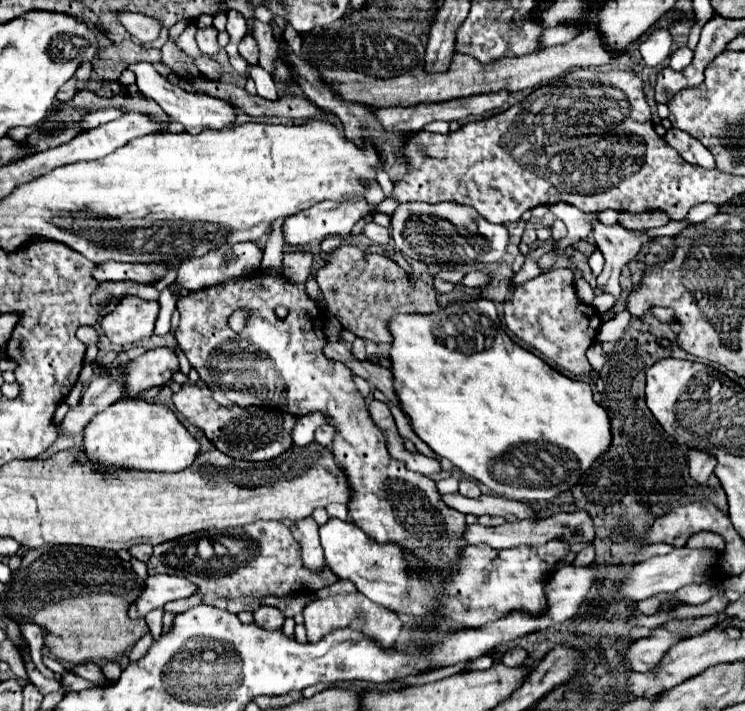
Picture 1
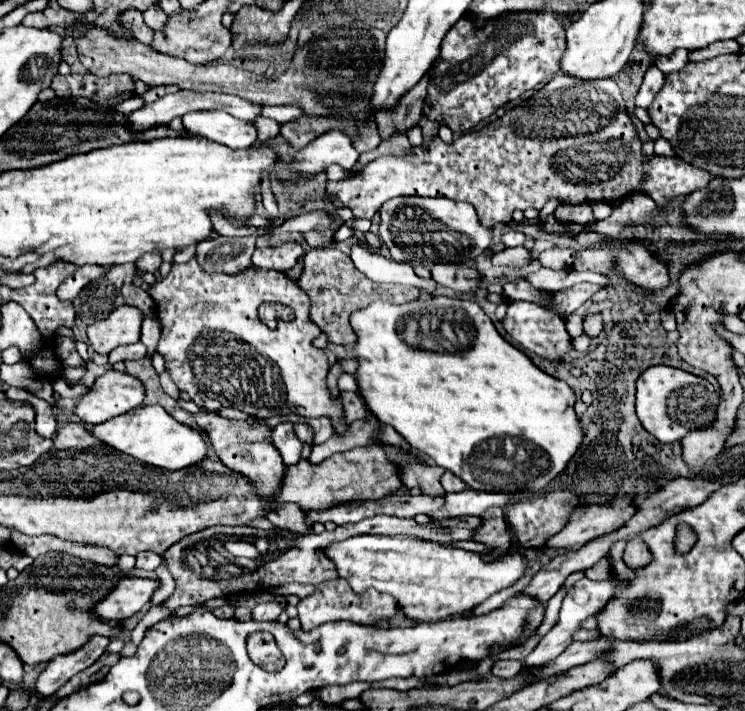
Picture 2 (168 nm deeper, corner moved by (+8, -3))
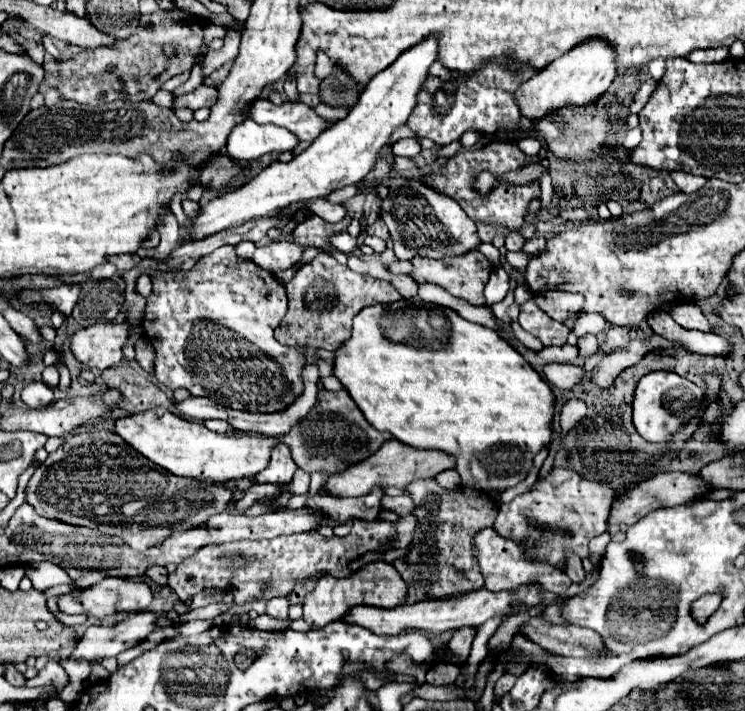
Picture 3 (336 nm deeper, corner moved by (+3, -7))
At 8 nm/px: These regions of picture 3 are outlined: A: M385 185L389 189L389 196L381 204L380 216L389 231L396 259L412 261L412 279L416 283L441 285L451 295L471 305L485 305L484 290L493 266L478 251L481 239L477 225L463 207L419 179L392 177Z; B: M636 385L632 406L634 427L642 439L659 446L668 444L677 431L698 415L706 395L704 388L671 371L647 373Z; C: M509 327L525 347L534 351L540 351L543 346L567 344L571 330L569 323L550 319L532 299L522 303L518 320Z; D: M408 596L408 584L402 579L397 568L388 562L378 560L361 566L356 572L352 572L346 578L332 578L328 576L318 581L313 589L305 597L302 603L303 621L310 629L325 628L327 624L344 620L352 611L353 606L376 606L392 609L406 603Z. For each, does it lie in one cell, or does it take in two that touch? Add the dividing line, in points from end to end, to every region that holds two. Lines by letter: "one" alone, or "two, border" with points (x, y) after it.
A: two, border (477, 250), (473, 249), (464, 254), (437, 259), (416, 257), (411, 260)
B: one
C: two, border (518, 320), (517, 322), (525, 330), (533, 334), (543, 345)
D: one

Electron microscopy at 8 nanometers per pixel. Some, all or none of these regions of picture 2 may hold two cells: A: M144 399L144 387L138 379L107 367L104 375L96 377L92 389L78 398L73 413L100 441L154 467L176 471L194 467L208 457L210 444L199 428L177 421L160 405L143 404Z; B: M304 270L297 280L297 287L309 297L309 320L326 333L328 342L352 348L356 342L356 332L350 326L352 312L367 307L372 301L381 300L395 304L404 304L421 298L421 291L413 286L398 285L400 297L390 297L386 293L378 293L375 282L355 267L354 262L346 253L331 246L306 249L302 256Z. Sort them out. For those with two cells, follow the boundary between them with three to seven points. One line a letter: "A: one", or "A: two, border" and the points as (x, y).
A: two, border (143, 404), (121, 414), (116, 414), (90, 427)
B: one

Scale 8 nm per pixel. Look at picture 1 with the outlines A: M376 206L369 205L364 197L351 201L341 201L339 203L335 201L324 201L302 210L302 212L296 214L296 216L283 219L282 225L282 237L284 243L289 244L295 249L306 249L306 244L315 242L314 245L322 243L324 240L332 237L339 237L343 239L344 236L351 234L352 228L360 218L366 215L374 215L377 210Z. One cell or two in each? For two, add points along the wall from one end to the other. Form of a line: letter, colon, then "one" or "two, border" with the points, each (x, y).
A: one

